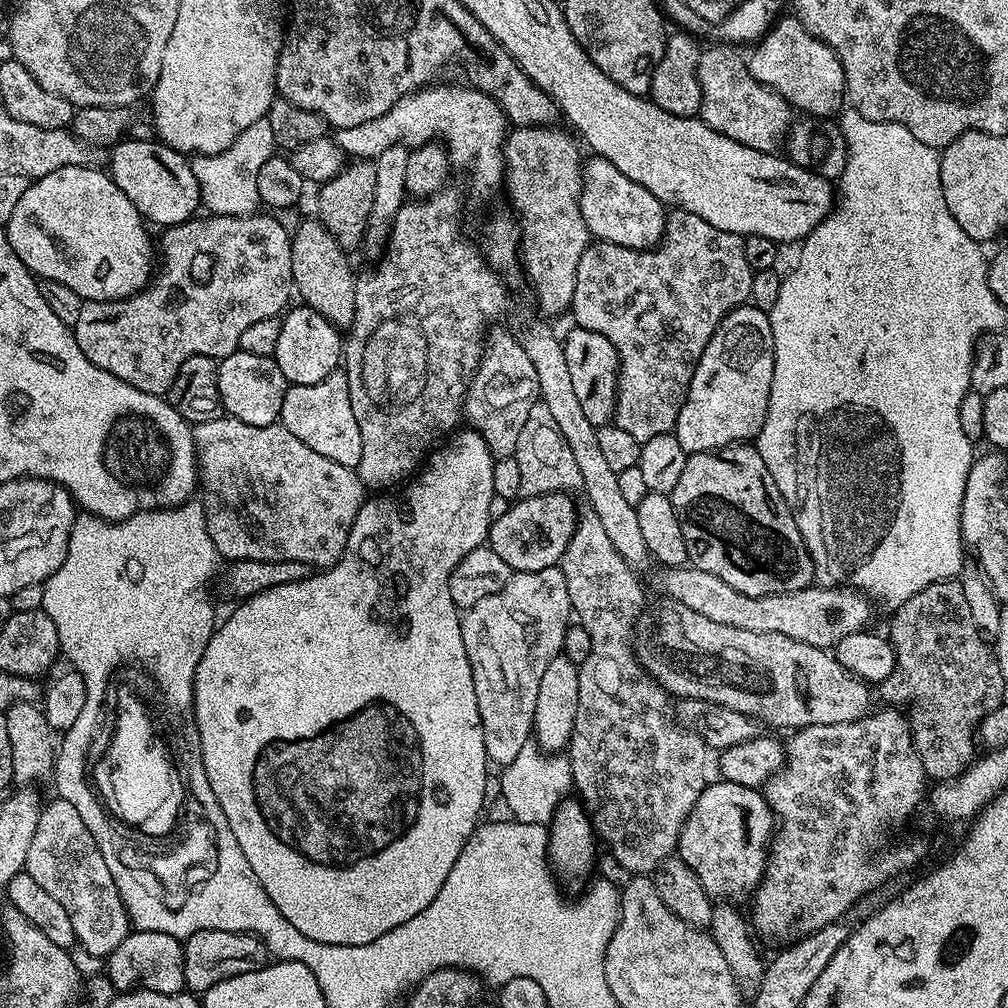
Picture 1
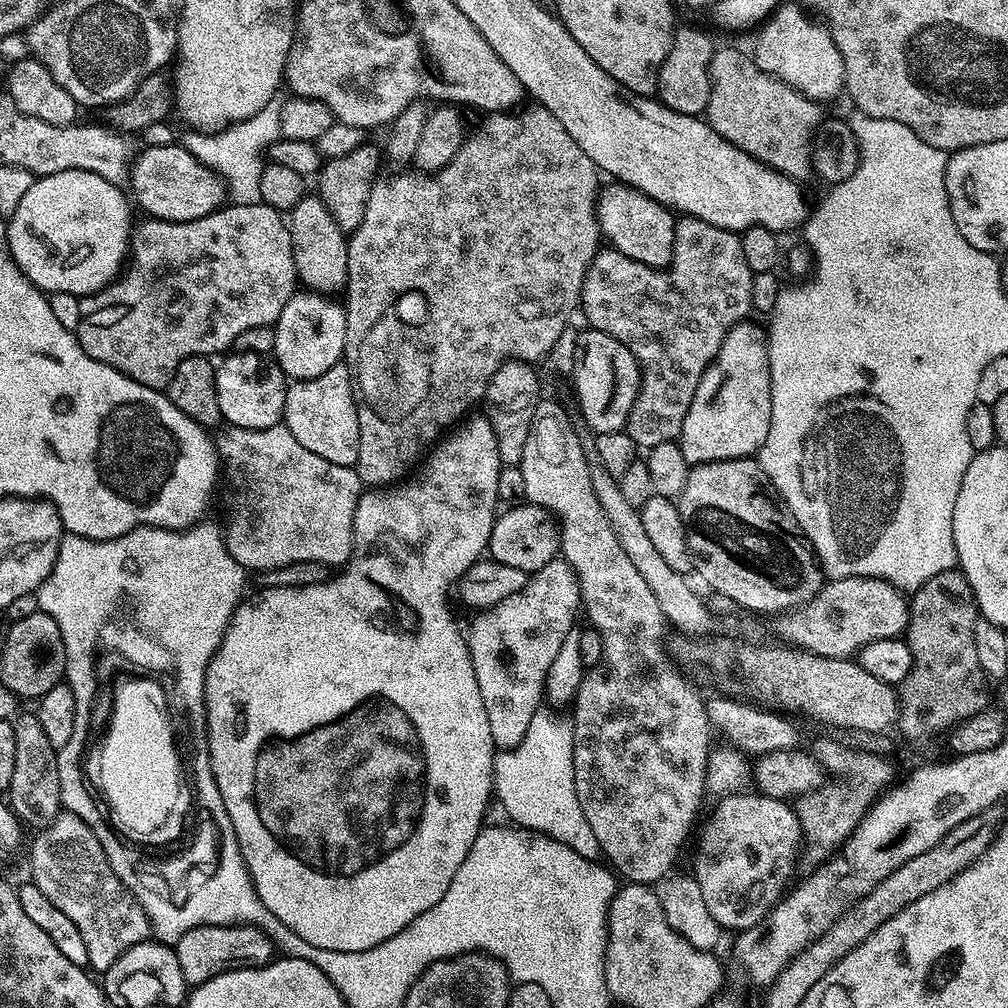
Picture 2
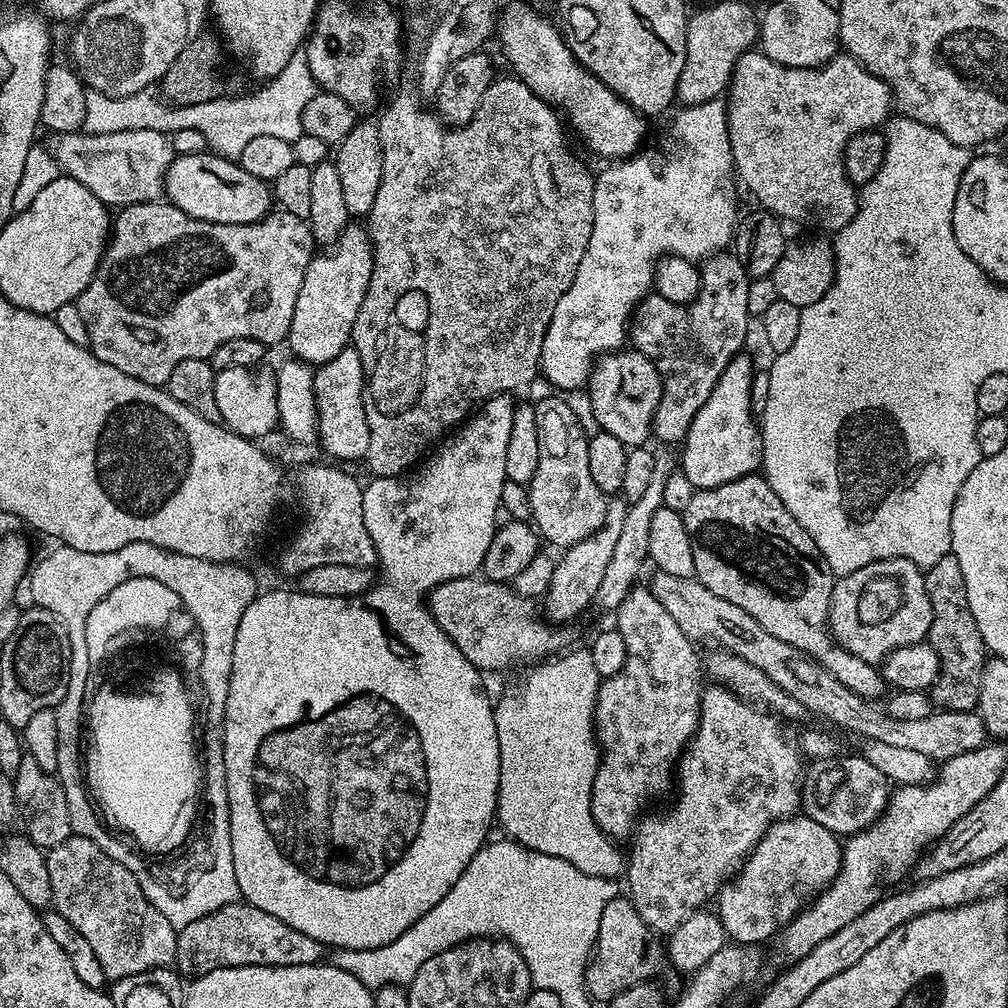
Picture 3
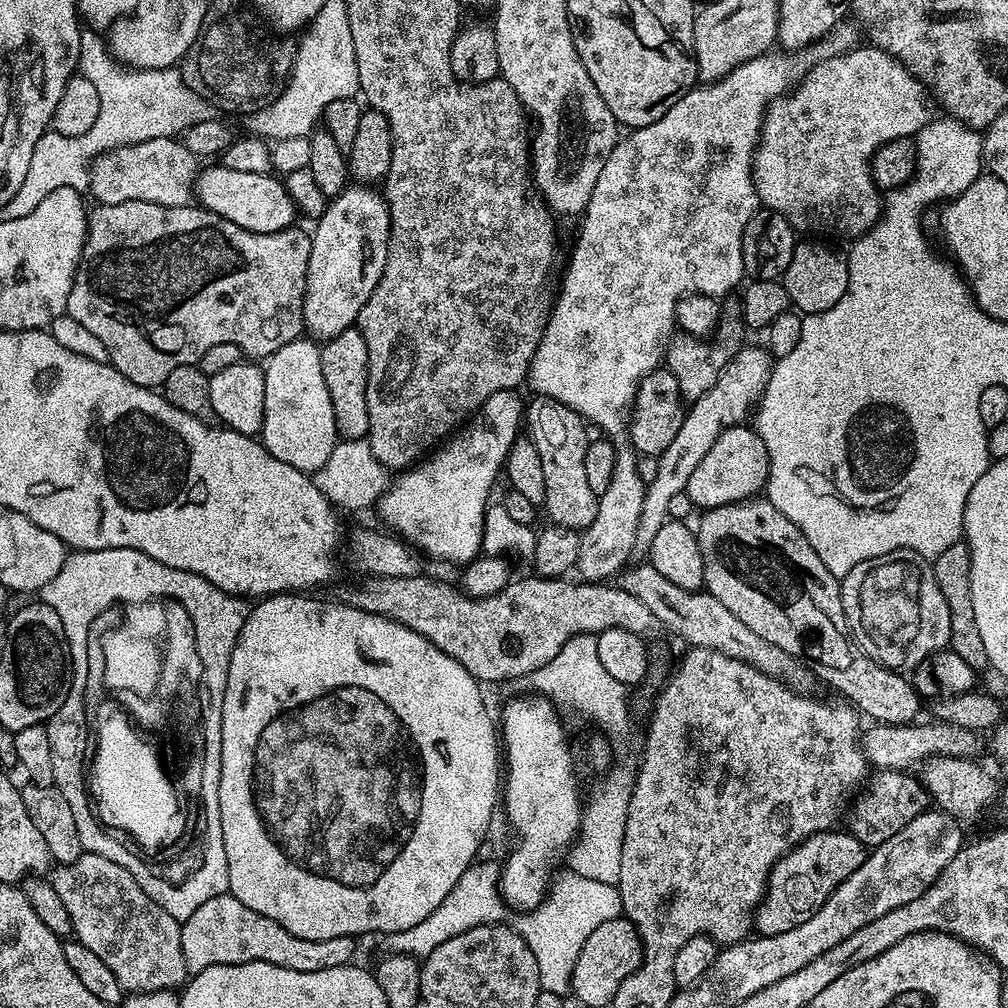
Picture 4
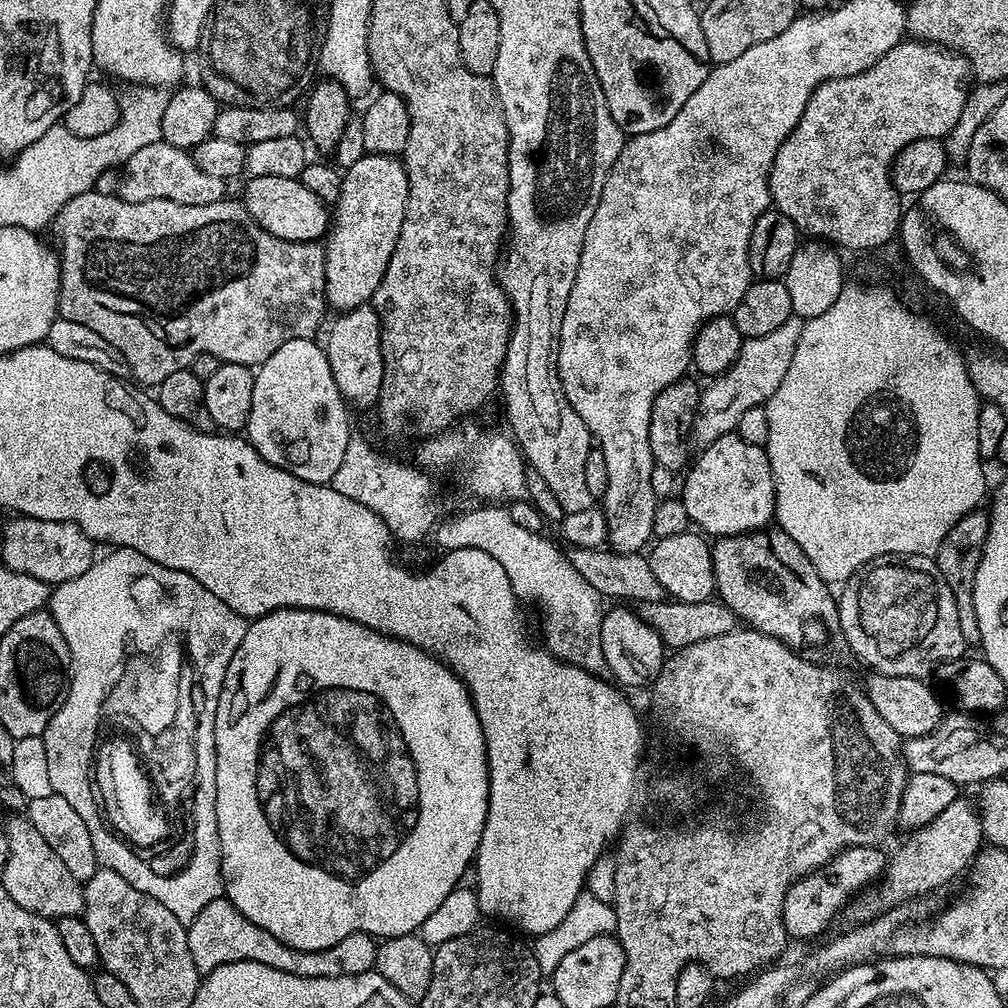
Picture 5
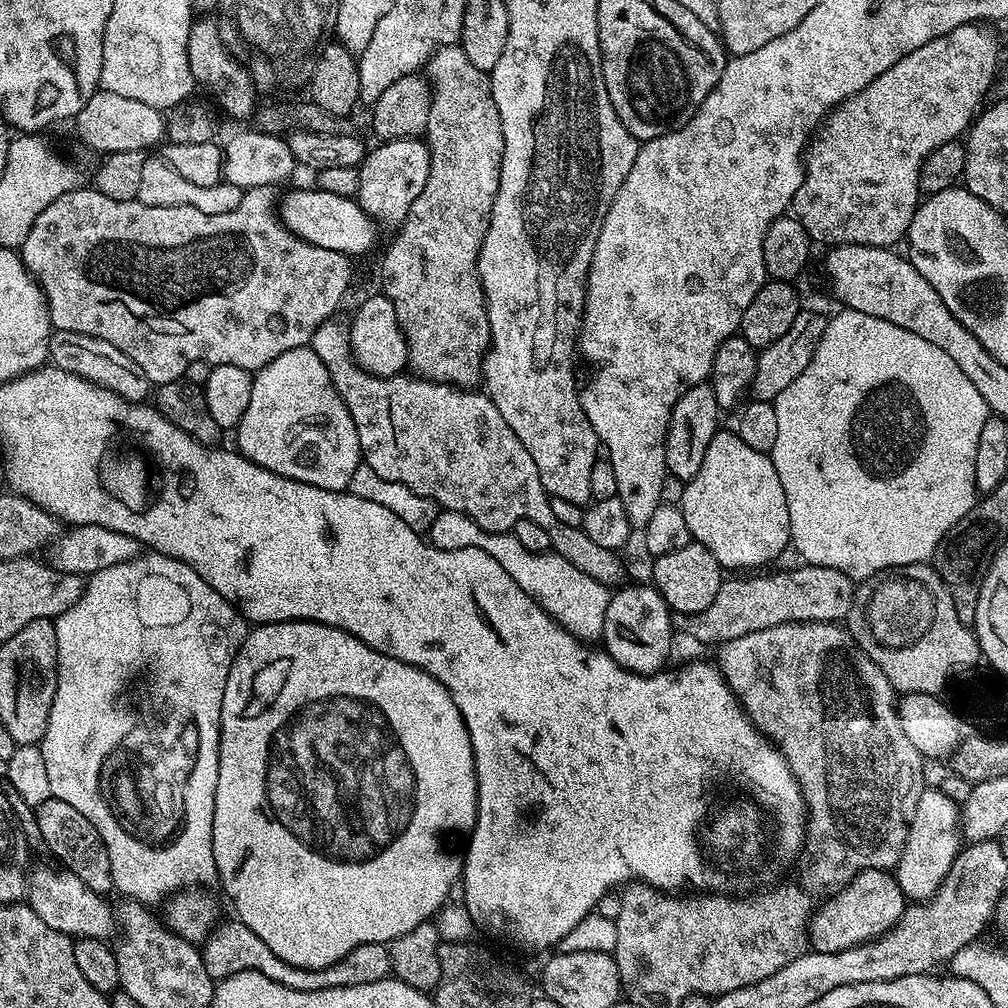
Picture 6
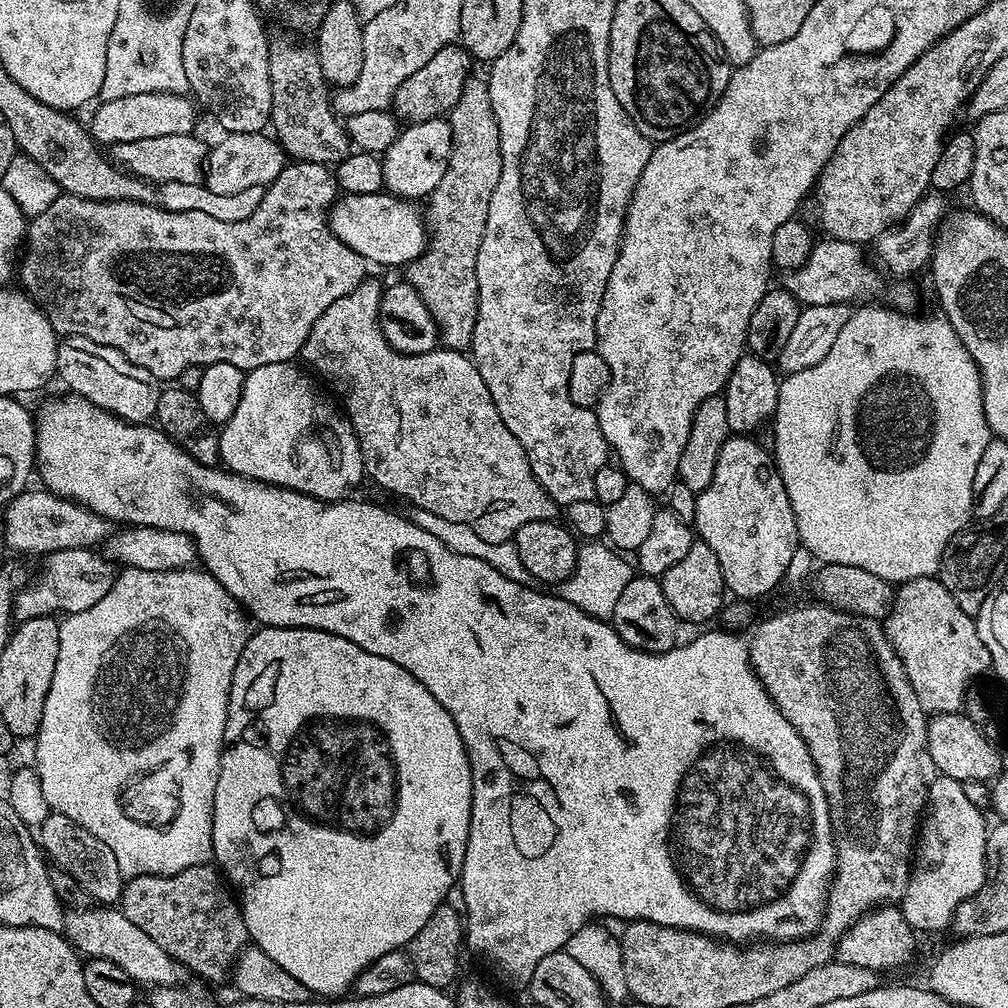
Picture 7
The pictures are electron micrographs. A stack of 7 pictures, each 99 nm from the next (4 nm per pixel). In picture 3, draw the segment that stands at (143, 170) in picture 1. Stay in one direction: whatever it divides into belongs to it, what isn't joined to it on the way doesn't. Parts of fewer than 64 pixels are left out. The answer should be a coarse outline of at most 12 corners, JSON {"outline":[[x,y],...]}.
{"outline":[[173,155],[167,203],[206,222],[249,224],[274,204],[235,159]]}

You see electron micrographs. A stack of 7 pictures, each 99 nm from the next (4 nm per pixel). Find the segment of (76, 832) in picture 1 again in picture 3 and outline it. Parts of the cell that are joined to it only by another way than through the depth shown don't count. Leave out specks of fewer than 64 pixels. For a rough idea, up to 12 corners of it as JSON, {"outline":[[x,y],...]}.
{"outline":[[90,838],[47,849],[55,911],[115,982],[176,962],[177,928]]}

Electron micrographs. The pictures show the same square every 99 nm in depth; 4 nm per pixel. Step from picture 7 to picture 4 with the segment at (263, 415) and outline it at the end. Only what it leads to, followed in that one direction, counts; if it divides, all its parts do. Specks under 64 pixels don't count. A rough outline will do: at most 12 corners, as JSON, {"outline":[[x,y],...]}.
{"outline":[[321,345],[263,365],[264,449],[313,474],[338,433]]}

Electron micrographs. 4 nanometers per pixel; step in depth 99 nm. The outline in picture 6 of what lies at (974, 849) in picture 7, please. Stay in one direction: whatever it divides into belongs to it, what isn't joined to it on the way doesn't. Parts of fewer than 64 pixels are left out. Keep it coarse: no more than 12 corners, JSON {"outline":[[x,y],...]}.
{"outline":[[925,787],[894,869],[912,902],[940,889],[962,847],[962,808]]}

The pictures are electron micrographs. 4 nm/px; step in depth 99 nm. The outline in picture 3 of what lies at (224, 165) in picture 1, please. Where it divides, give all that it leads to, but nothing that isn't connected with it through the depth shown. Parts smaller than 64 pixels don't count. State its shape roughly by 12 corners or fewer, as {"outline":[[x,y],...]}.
{"outline":[[303,51],[261,83],[194,106],[155,91],[89,91],[84,128],[197,132],[239,158],[261,134],[296,140],[318,85]]}

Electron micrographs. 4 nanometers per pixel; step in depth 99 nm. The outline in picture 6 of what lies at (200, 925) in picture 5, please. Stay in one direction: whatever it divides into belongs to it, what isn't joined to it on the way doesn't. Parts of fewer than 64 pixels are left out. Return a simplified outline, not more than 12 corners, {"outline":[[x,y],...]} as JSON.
{"outline":[[238,918],[202,945],[213,982],[266,974],[290,990],[362,986],[392,976],[386,944],[358,946],[334,966],[282,962]]}

